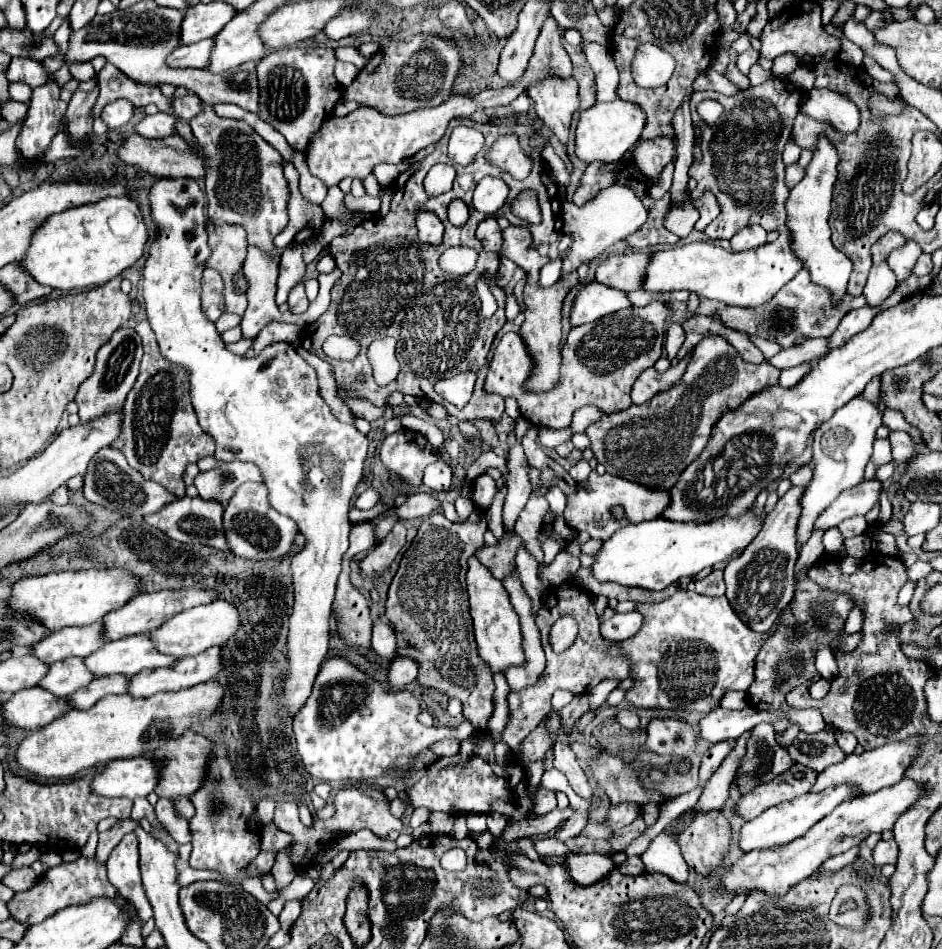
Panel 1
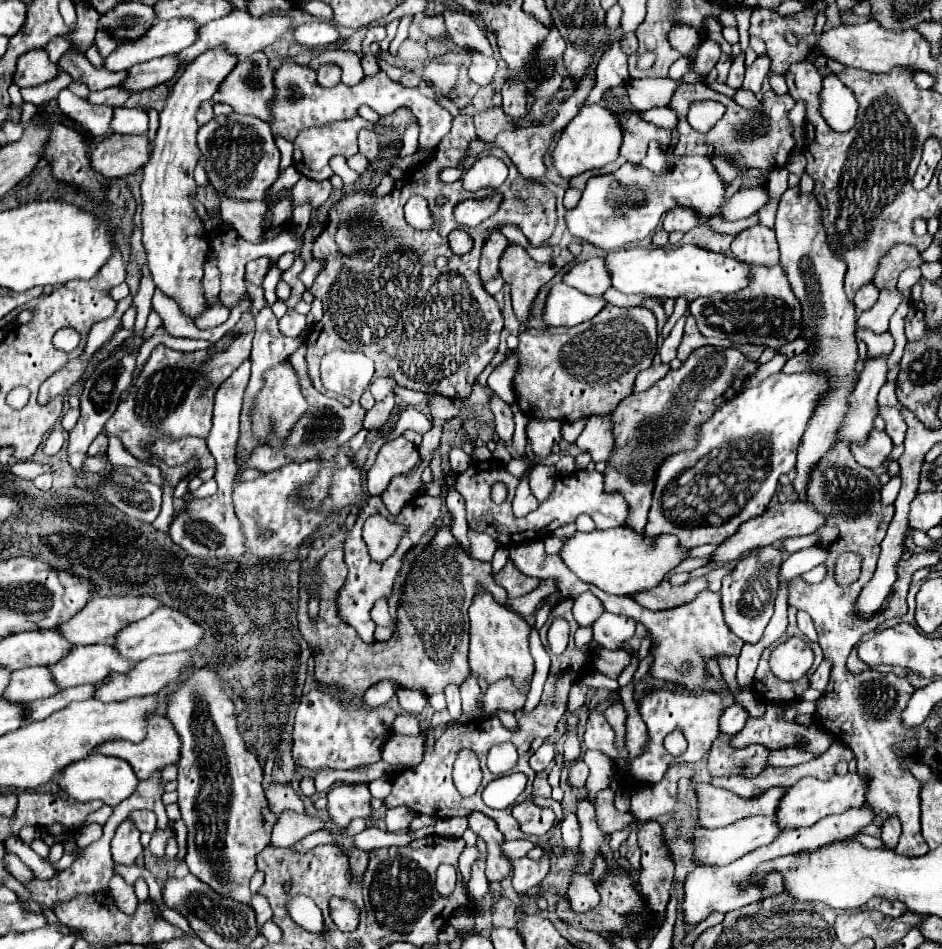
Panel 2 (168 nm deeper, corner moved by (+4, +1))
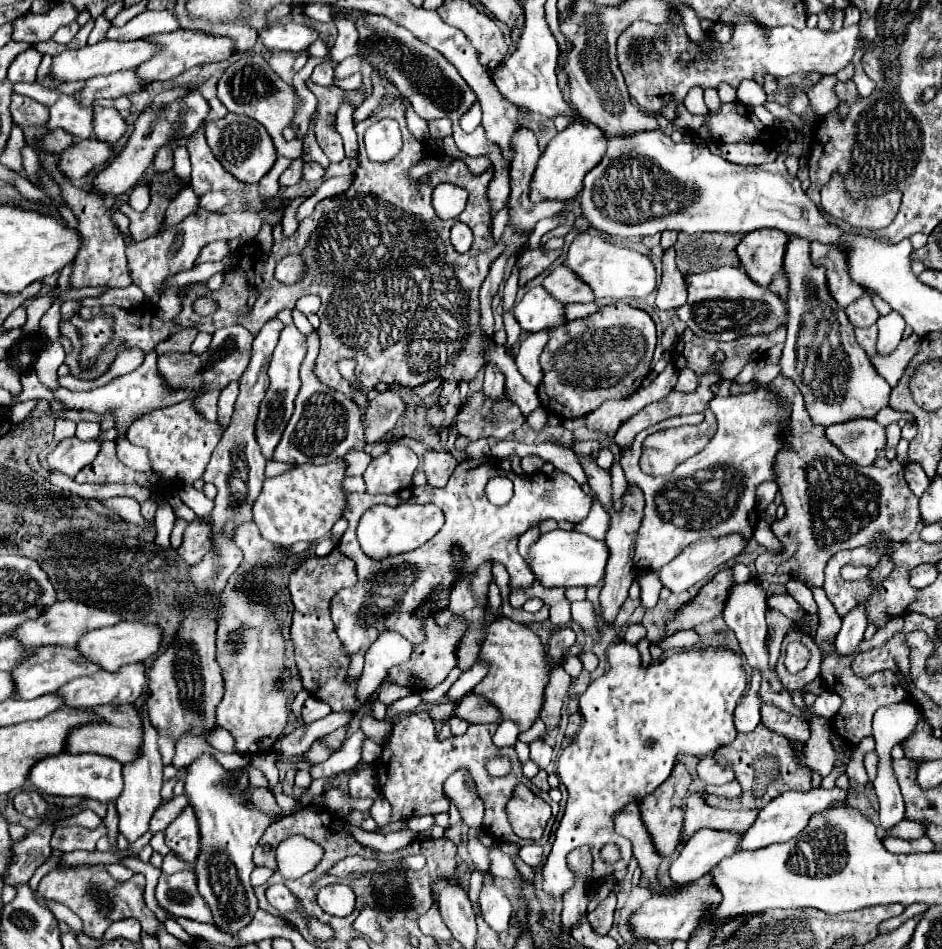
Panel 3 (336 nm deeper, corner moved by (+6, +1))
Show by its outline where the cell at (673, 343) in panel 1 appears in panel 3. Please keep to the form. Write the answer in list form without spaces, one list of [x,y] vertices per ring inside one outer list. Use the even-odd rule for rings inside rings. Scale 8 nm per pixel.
[[[669,248],[663,252],[663,280],[657,290],[657,308],[671,310],[683,306],[687,300],[687,290],[679,268],[675,266],[675,250]]]

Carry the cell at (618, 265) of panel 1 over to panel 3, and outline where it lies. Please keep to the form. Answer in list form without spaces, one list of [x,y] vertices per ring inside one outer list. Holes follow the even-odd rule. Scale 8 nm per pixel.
[[[565,264],[557,266],[545,280],[543,280],[543,288],[555,296],[557,300],[569,304],[569,302],[593,302],[593,290],[589,290],[589,286],[585,286],[585,282],[581,282],[581,278],[577,278],[577,274],[573,274],[573,270],[569,270]]]

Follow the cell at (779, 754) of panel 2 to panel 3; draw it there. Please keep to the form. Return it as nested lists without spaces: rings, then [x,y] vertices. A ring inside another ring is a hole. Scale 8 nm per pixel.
[[[813,716],[811,738],[805,742],[805,746],[797,754],[797,762],[805,768],[811,768],[813,772],[819,772],[821,776],[827,776],[835,764],[835,752],[829,736],[831,736],[829,720],[821,716]]]

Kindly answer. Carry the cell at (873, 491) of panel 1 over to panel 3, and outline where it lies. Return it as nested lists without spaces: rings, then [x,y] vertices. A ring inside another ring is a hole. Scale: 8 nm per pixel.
[[[729,534],[725,538],[699,538],[697,542],[693,542],[691,546],[687,546],[675,560],[671,560],[669,564],[665,564],[659,570],[661,582],[663,586],[667,586],[671,592],[683,592],[689,586],[693,586],[695,582],[703,580],[705,576],[709,576],[711,572],[715,572],[715,568],[723,566],[725,562],[737,558],[739,554],[745,552],[749,542],[741,542],[741,538],[737,538],[737,534]]]

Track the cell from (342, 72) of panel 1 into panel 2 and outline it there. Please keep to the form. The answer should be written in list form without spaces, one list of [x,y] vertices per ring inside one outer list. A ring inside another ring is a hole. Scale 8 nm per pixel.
[[[333,64],[321,66],[321,68],[317,70],[317,82],[319,82],[321,86],[325,86],[325,88],[331,88],[331,86],[339,84],[339,82],[341,82],[341,80],[339,80],[339,68],[333,66]]]

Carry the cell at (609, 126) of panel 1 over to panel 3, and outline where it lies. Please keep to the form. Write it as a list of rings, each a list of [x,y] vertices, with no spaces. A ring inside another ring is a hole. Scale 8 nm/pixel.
[[[589,120],[571,122],[563,132],[555,134],[549,140],[545,152],[541,154],[531,182],[531,200],[537,202],[543,198],[549,198],[549,200],[575,198],[583,188],[585,174],[593,166],[597,166],[597,162],[601,162],[601,158],[605,156],[605,146],[607,146],[607,138],[593,122]]]

